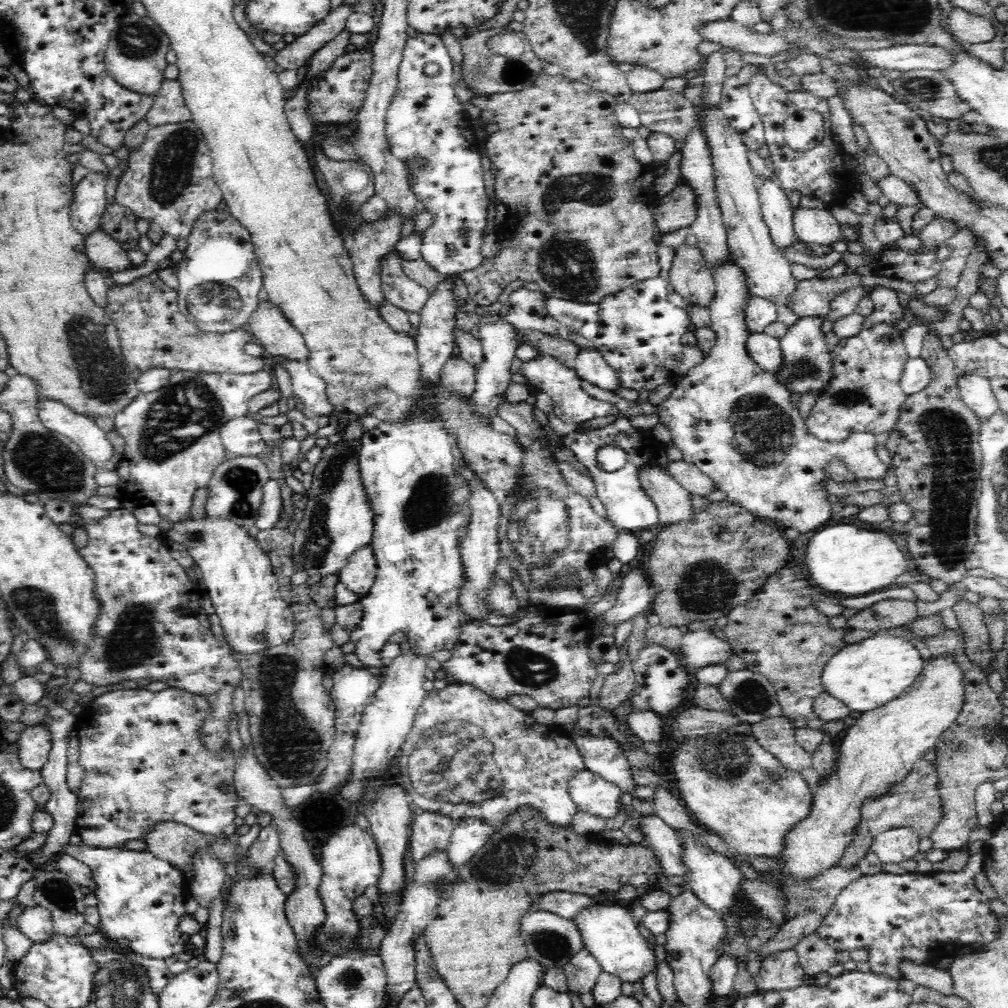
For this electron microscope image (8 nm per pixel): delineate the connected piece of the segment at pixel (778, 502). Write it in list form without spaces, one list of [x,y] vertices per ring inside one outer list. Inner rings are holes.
[[[731,255],[727,256],[727,261],[723,265],[718,265],[713,270],[713,278],[715,281],[715,294],[714,298],[710,300],[710,328],[716,333],[716,342],[714,346],[710,348],[710,352],[703,357],[703,359],[688,370],[686,376],[676,381],[674,392],[656,405],[657,410],[660,410],[660,422],[666,422],[670,426],[670,432],[672,432],[672,438],[674,438],[674,444],[682,450],[684,454],[684,461],[692,464],[695,468],[700,469],[702,473],[706,474],[706,477],[710,478],[712,484],[714,484],[716,490],[720,490],[728,495],[728,501],[734,505],[740,506],[746,510],[747,513],[751,513],[759,521],[765,522],[765,519],[774,520],[776,524],[774,529],[780,529],[786,531],[788,528],[796,529],[802,533],[808,532],[808,530],[820,529],[822,524],[826,524],[832,516],[832,503],[827,498],[828,492],[823,488],[821,482],[827,480],[826,464],[837,456],[841,458],[845,464],[847,464],[848,470],[856,477],[856,479],[884,479],[888,467],[882,463],[882,460],[876,454],[876,436],[872,433],[852,433],[846,440],[836,441],[834,444],[824,442],[814,435],[810,434],[807,429],[804,418],[800,415],[800,411],[796,403],[790,401],[790,394],[787,393],[786,388],[778,384],[778,380],[775,380],[774,372],[760,368],[756,362],[750,357],[750,353],[746,350],[747,335],[750,334],[750,329],[746,325],[746,319],[744,318],[743,308],[748,304],[748,296],[750,296],[750,289],[747,289],[746,274],[743,274],[739,268],[735,268],[734,260],[731,260]]]

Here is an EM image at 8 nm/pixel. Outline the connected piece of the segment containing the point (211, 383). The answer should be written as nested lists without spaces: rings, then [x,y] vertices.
[[[269,367],[257,373],[236,375],[234,373],[194,373],[171,370],[172,378],[166,386],[147,393],[140,393],[128,406],[122,408],[114,417],[115,428],[124,437],[124,457],[117,472],[121,480],[142,486],[142,498],[148,500],[157,510],[163,524],[184,522],[192,518],[192,496],[199,488],[204,488],[212,479],[212,472],[227,459],[221,441],[222,425],[232,419],[249,414],[249,400],[256,393],[264,392],[276,384],[274,373]]]

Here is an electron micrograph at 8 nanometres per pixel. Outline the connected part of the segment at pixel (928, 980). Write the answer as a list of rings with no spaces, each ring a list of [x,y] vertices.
[[[905,961],[901,964],[902,979],[910,980],[917,986],[932,988],[942,995],[952,994],[951,975],[930,964],[914,964]]]

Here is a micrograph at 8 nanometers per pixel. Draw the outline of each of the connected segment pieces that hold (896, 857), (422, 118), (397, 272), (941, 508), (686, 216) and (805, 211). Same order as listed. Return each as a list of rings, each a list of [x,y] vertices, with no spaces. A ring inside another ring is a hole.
[[[891,827],[882,831],[872,841],[872,850],[880,861],[890,864],[900,864],[904,860],[912,859],[920,848],[920,837],[908,827]]]
[[[418,33],[409,38],[404,48],[404,58],[400,64],[400,74],[396,88],[396,96],[392,98],[388,112],[386,112],[386,137],[389,150],[396,159],[404,161],[410,188],[416,198],[420,198],[426,206],[426,211],[434,214],[434,224],[423,232],[421,257],[440,274],[453,275],[474,270],[482,264],[485,257],[480,254],[482,244],[482,230],[486,226],[488,212],[488,192],[484,184],[484,171],[480,164],[480,141],[472,126],[473,119],[468,111],[462,108],[460,100],[452,88],[452,60],[440,40],[442,36],[436,34]],[[434,63],[440,66],[442,74],[434,77],[426,76],[424,68]]]
[[[392,249],[379,259],[379,275],[385,300],[406,312],[419,314],[430,293],[406,277],[401,255]]]
[[[930,333],[924,335],[921,357],[930,367],[930,384],[920,392],[907,396],[898,410],[898,422],[894,430],[890,430],[885,447],[890,450],[898,474],[898,490],[904,494],[904,500],[912,511],[913,518],[906,522],[910,536],[908,552],[912,554],[916,566],[928,574],[930,579],[940,579],[953,584],[968,576],[964,561],[973,554],[977,544],[977,501],[981,494],[981,462],[982,451],[979,445],[980,420],[974,411],[962,402],[958,385],[957,370],[948,357],[947,349],[940,342],[940,337]]]
[[[679,180],[677,186],[663,197],[655,198],[651,206],[657,228],[666,234],[691,226],[697,215],[693,188]]]
[[[798,207],[793,214],[793,229],[807,244],[831,246],[843,237],[842,224],[826,208]]]

